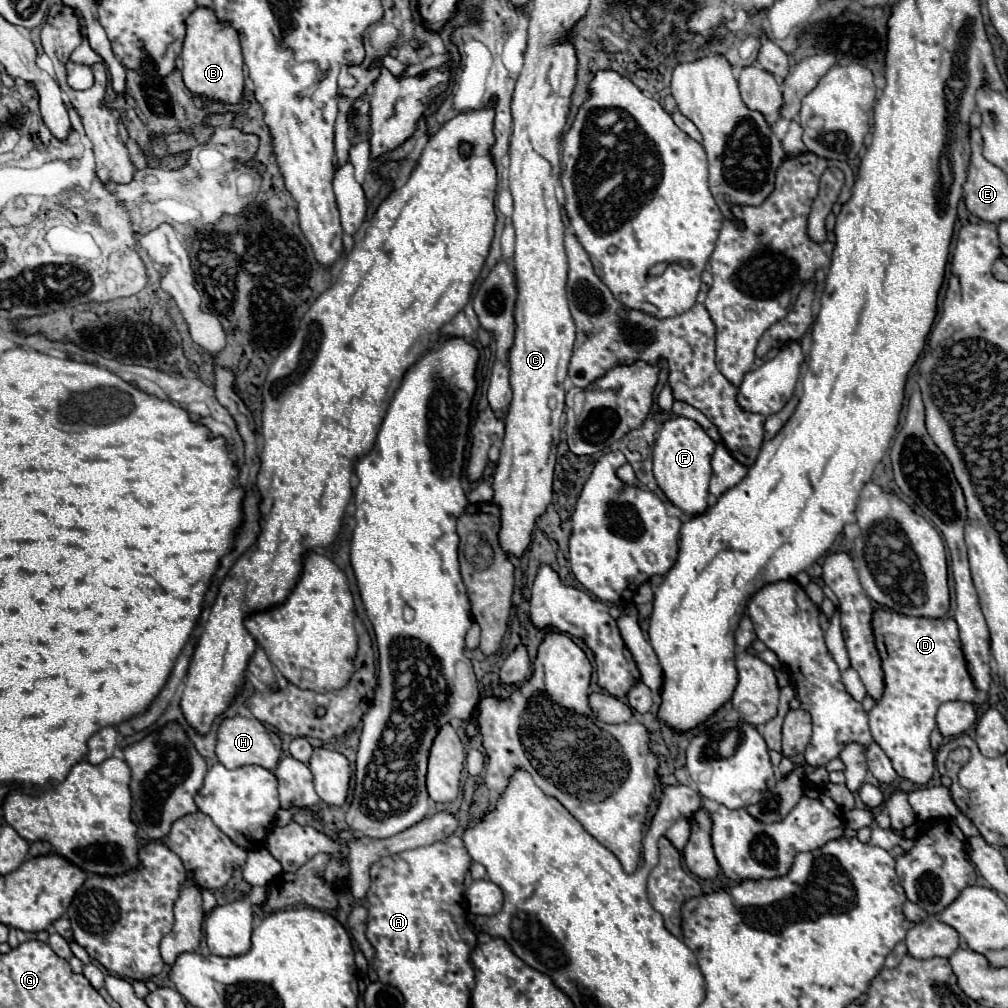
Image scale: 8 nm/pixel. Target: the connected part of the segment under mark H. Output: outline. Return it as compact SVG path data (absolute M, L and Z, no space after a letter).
M232 716L226 718L218 728L218 742L216 742L216 756L218 762L222 762L226 768L234 770L246 764L258 764L262 768L274 770L280 756L282 756L282 742L280 736L272 730L268 730L262 722L256 718L244 718L244 716Z

